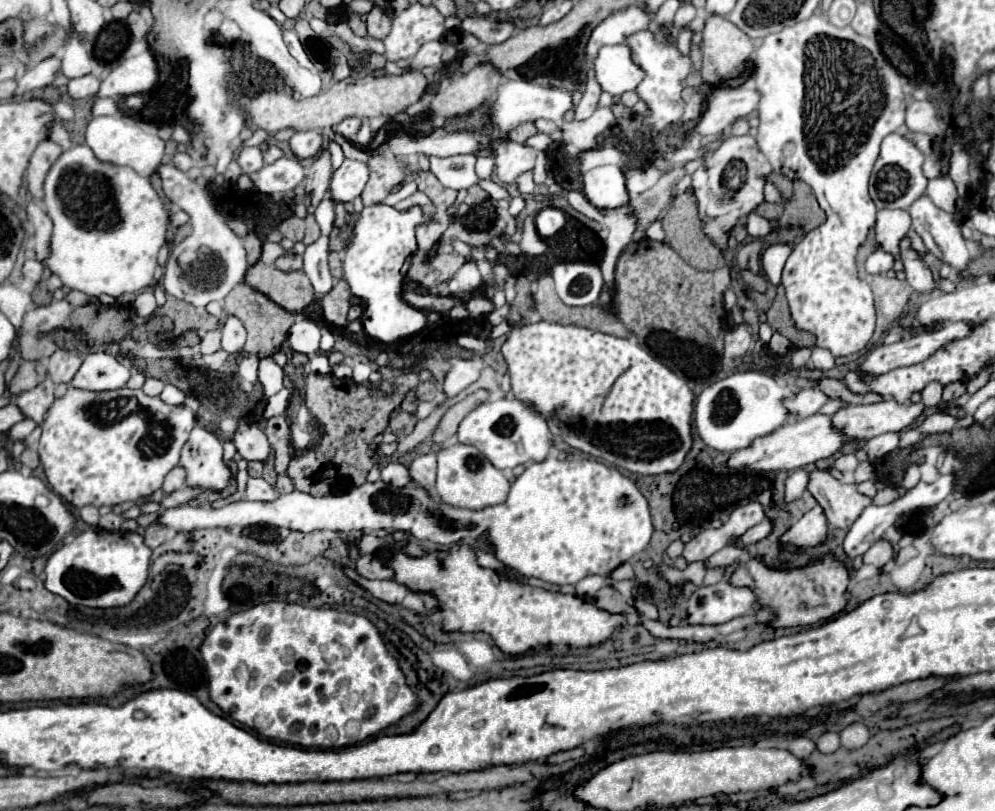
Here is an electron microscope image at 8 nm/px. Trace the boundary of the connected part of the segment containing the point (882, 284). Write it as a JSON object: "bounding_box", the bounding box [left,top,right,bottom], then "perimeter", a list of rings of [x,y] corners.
{"bounding_box":[867,274,913,340],"perimeter":[[[869,274],[867,284],[871,286],[875,294],[875,308],[877,308],[877,330],[875,330],[873,340],[879,340],[883,332],[895,320],[899,320],[913,288],[905,284],[905,280],[899,282],[897,278],[889,278],[887,274],[877,274],[877,276]]]}

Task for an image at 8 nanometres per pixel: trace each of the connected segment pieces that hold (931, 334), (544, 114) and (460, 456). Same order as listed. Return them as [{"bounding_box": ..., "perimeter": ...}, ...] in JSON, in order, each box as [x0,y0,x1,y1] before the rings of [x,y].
[{"bounding_box":[861,322,973,376],"perimeter":[[[953,322],[953,324],[945,324],[945,326],[941,326],[941,328],[923,328],[923,330],[917,330],[917,332],[911,334],[909,338],[903,338],[903,340],[899,340],[899,342],[895,342],[895,344],[889,344],[889,346],[879,346],[879,348],[875,348],[875,350],[867,356],[867,360],[863,362],[861,370],[863,370],[865,374],[869,374],[869,376],[881,376],[881,374],[891,372],[891,370],[901,368],[901,366],[919,364],[919,362],[927,360],[933,352],[945,348],[947,344],[969,336],[969,334],[971,334],[971,328],[973,328],[971,322]]]},{"bounding_box":[489,82,571,132],"perimeter":[[[505,82],[497,88],[497,98],[489,110],[491,122],[495,124],[495,128],[499,132],[509,132],[513,128],[517,128],[523,122],[535,122],[539,118],[547,118],[547,120],[561,120],[563,114],[567,110],[571,110],[571,94],[567,90],[559,90],[559,88],[545,88],[545,86],[537,86],[537,84],[529,84],[529,82]]]},{"bounding_box":[437,444,511,510],"perimeter":[[[455,444],[451,448],[445,448],[437,454],[439,466],[437,466],[437,494],[443,498],[443,502],[457,506],[457,508],[469,508],[469,510],[483,510],[487,506],[495,506],[507,500],[507,492],[511,488],[507,476],[495,468],[477,448]]]}]

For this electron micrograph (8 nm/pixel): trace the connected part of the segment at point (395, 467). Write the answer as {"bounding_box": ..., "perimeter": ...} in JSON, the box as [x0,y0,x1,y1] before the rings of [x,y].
{"bounding_box":[381,462,411,488],"perimeter":[[[391,462],[391,464],[383,466],[381,468],[381,478],[383,478],[383,482],[393,484],[397,488],[405,488],[411,482],[409,468],[403,466],[403,464],[399,464],[399,462]]]}

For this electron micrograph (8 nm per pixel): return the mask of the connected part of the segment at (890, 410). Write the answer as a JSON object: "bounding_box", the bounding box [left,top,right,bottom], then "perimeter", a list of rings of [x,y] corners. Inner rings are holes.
{"bounding_box":[831,400,925,440],"perimeter":[[[881,400],[867,406],[845,404],[831,416],[831,426],[849,438],[869,440],[885,432],[901,432],[913,424],[923,410],[925,406],[921,402],[907,406],[901,406],[895,400]]]}

